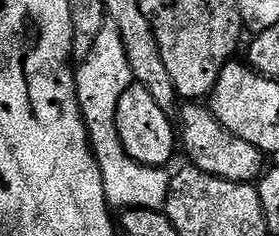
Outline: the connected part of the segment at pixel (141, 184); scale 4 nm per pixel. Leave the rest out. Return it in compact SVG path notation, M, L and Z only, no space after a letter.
M113 22L103 25L92 50L88 50L86 57L77 65L74 81L82 117L88 130L90 149L100 166L104 194L111 209L165 209L171 173L165 167L153 168L136 162L136 158L132 158L124 150L120 134L116 134L116 106L119 105L120 94L134 83L134 75L128 66L128 54L124 54L124 44L120 42L120 32Z

